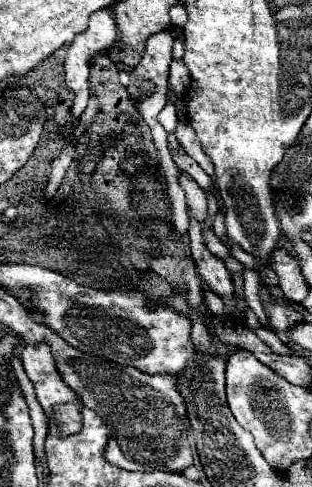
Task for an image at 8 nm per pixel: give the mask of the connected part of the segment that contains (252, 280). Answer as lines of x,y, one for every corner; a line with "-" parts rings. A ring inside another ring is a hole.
245,267
243,272
243,279
244,279
244,294
248,306
258,317
258,320
260,320
260,324
268,328
268,322
266,322
266,314
264,314
264,309
258,296
261,280
259,278
257,271

